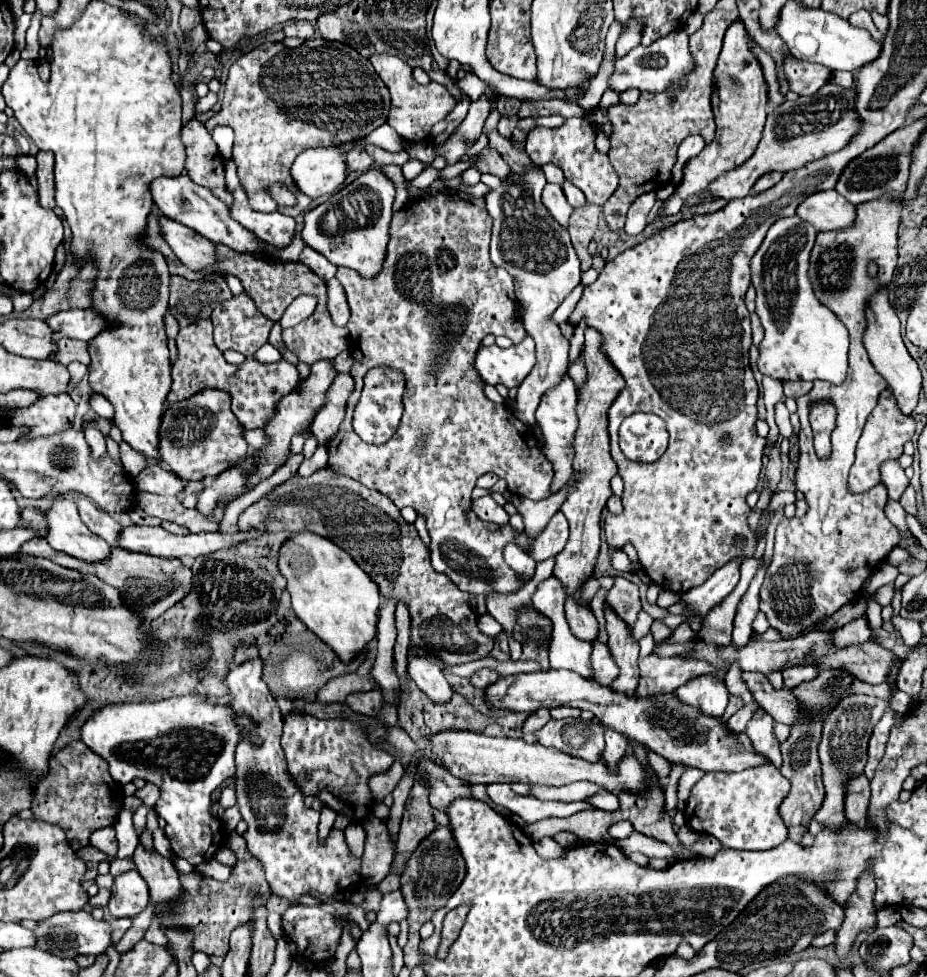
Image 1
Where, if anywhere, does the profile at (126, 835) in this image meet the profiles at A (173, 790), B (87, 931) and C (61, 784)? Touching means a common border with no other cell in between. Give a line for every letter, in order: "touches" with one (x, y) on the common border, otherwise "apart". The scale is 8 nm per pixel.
A: apart
B: apart
C: touches (118, 815)

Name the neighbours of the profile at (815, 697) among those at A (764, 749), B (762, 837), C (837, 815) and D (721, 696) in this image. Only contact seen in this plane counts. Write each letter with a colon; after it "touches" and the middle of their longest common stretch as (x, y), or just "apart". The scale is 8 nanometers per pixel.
A: touches (781, 755)
B: touches (782, 802)
C: touches (818, 756)
D: apart

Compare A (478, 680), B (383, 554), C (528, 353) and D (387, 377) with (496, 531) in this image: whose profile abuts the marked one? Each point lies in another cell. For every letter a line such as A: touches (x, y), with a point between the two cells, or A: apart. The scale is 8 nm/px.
A: apart
B: touches (364, 485)
C: touches (474, 366)
D: touches (360, 396)

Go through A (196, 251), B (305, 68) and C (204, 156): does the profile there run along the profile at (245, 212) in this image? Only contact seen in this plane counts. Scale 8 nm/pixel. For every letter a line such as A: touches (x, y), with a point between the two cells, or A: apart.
A: apart
B: touches (247, 196)
C: touches (225, 184)

